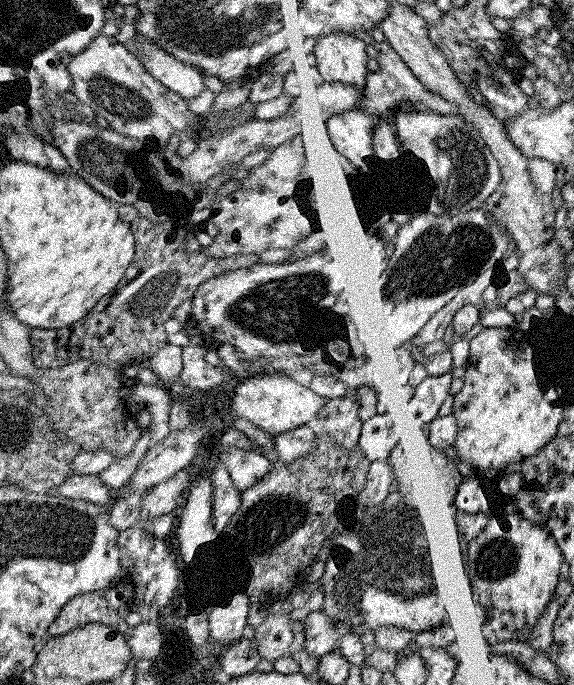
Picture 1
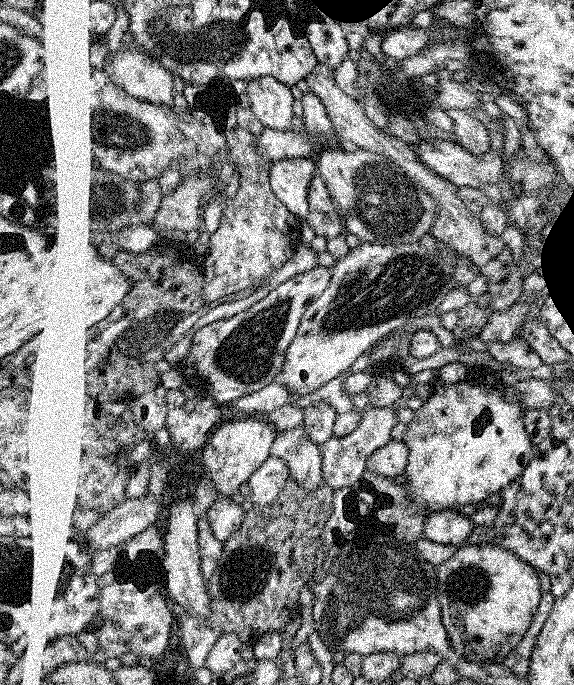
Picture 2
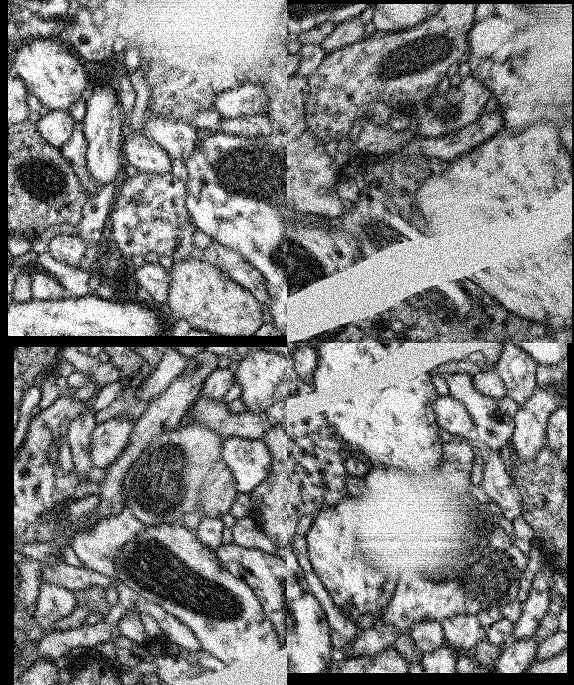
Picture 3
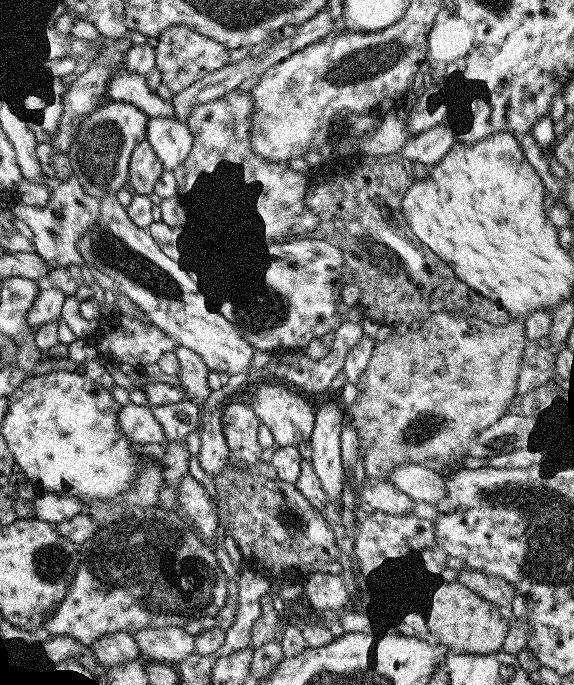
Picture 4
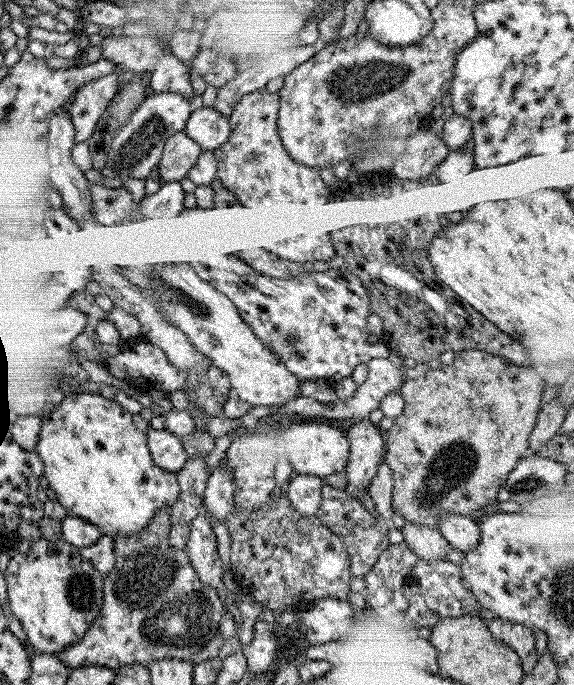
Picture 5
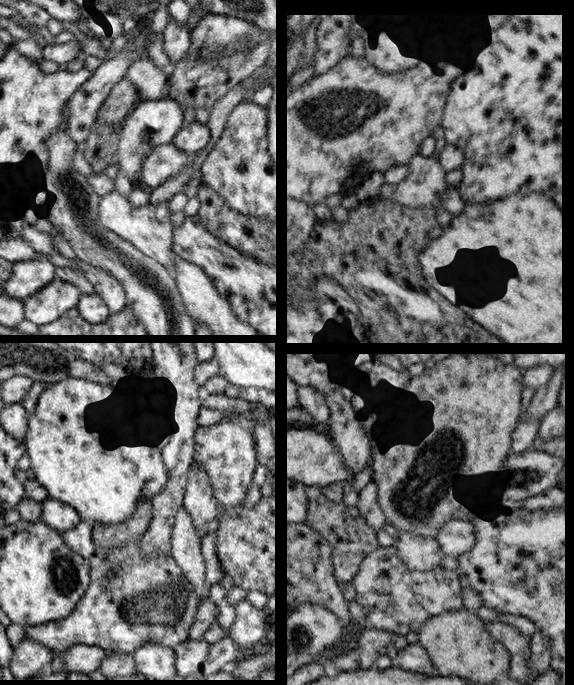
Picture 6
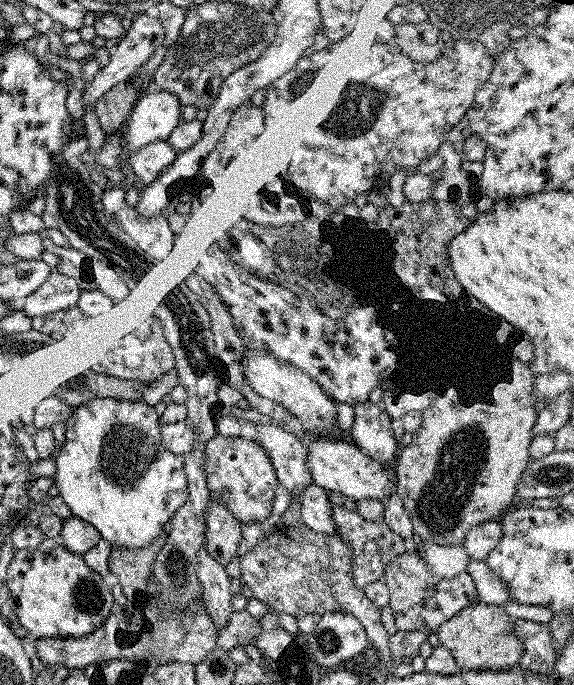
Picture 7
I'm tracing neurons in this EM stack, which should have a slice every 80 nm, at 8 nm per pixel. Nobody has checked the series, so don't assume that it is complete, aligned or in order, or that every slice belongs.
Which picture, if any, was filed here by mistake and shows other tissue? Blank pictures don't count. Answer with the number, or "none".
none

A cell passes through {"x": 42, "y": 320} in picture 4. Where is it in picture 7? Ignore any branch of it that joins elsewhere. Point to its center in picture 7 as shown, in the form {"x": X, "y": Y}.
{"x": 58, "y": 292}

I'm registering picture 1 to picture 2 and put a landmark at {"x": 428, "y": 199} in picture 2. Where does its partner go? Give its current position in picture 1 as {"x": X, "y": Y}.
{"x": 492, "y": 166}

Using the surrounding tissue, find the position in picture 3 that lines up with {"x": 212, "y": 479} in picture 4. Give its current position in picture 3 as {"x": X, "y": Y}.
{"x": 518, "y": 478}

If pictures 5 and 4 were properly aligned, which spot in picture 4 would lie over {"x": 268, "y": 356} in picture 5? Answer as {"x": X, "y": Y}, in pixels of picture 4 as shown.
{"x": 233, "y": 330}

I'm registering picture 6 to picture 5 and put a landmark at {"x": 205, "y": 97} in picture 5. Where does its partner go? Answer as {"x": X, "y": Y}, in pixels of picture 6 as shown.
{"x": 198, "y": 107}

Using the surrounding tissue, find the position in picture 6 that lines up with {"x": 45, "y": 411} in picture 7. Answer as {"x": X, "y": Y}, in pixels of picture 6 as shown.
{"x": 17, "y": 392}

